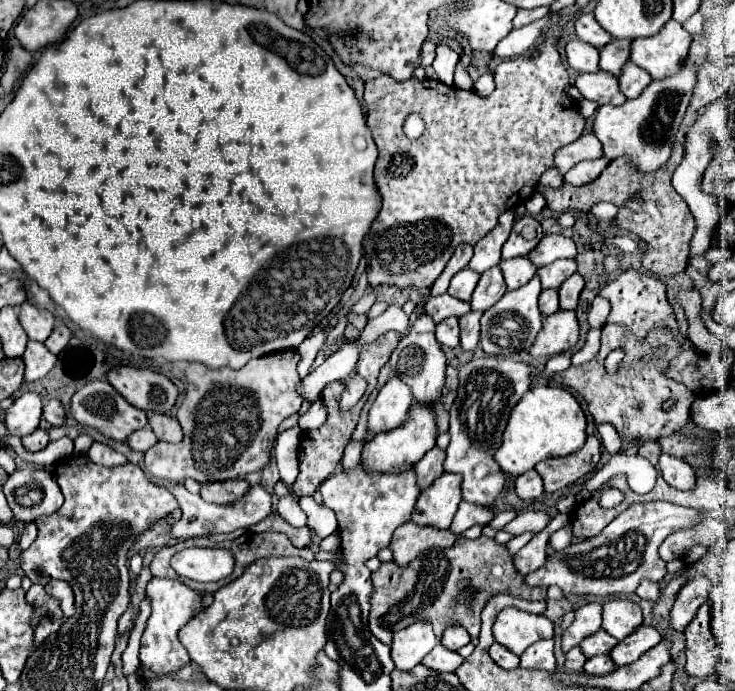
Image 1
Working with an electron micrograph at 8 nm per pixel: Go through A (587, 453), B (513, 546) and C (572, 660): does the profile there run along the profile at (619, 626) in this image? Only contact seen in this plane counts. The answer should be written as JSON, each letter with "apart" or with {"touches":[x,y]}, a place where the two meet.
{"A":"apart","B":"apart","C":"apart"}

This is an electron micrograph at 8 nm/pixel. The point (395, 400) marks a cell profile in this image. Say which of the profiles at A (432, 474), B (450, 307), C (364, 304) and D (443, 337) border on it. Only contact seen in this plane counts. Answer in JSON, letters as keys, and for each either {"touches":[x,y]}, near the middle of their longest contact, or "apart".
{"A":"apart","B":"apart","C":"apart","D":"apart"}

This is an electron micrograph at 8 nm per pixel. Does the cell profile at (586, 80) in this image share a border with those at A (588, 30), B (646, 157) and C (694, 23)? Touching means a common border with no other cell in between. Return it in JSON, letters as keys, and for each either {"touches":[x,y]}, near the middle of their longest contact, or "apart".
{"A":"apart","B":{"touches":[612,104]},"C":"apart"}

